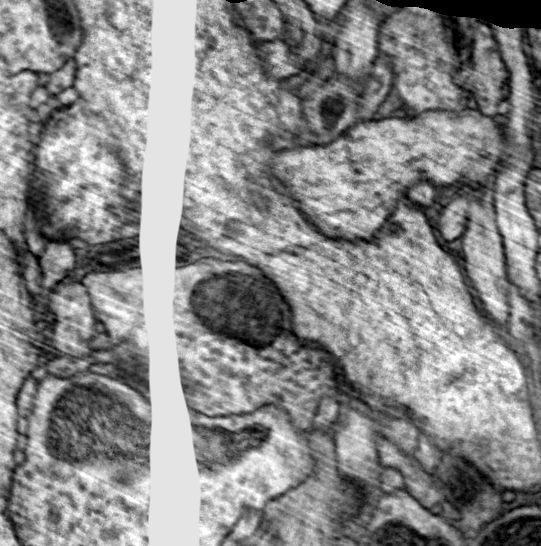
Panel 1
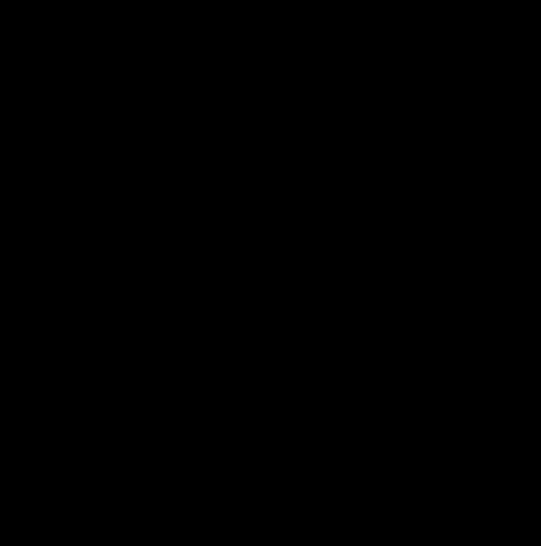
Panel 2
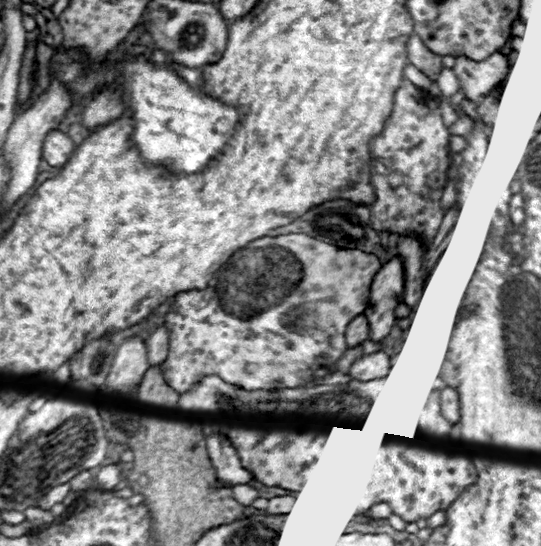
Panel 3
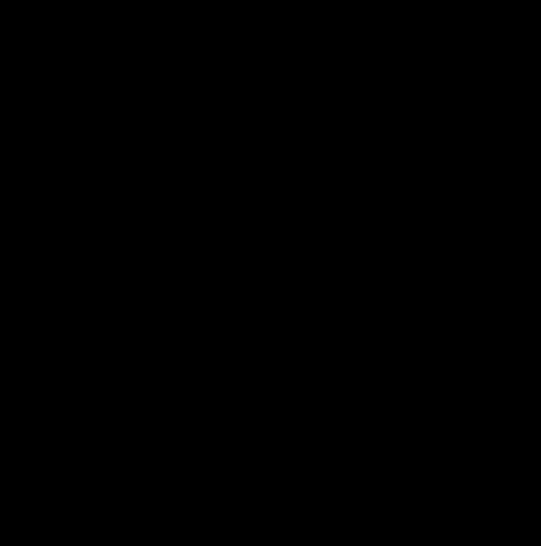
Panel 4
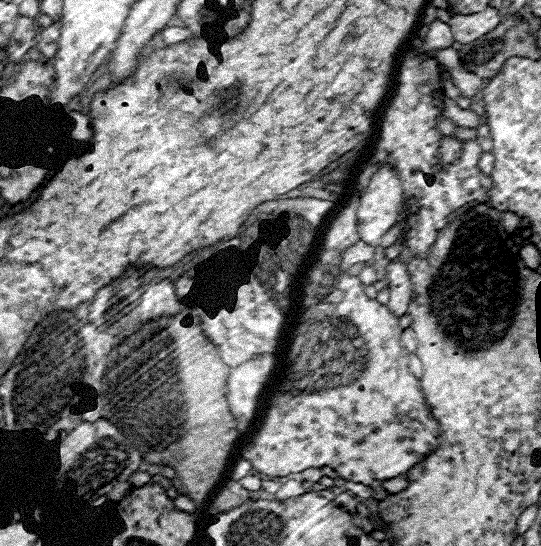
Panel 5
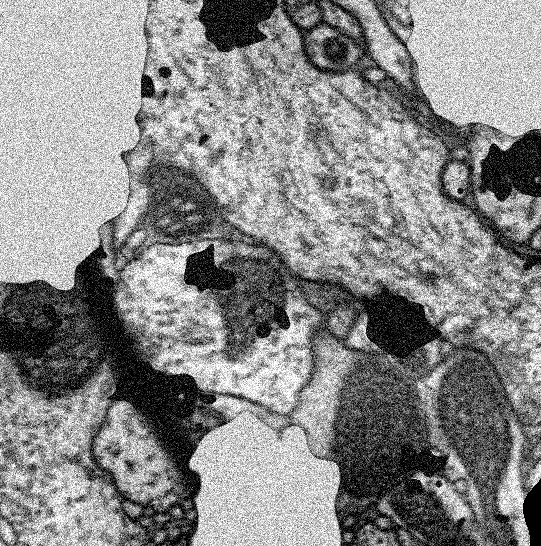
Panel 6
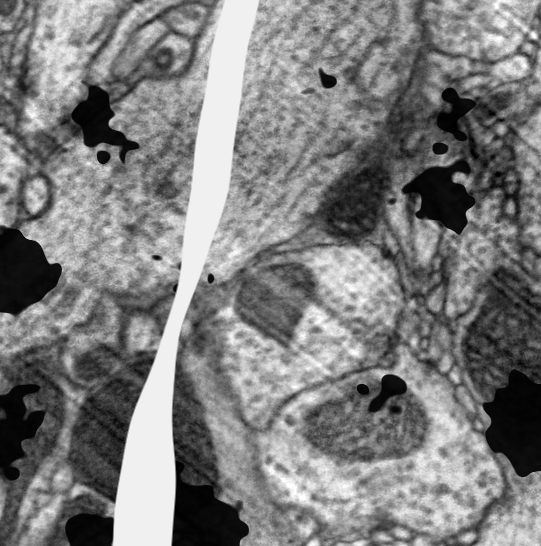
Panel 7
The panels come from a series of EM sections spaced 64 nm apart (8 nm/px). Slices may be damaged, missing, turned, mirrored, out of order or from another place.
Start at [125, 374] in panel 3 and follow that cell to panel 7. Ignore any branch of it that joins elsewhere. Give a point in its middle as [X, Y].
[143, 332]

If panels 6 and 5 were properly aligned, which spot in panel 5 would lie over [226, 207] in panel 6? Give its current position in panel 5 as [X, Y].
[308, 169]

